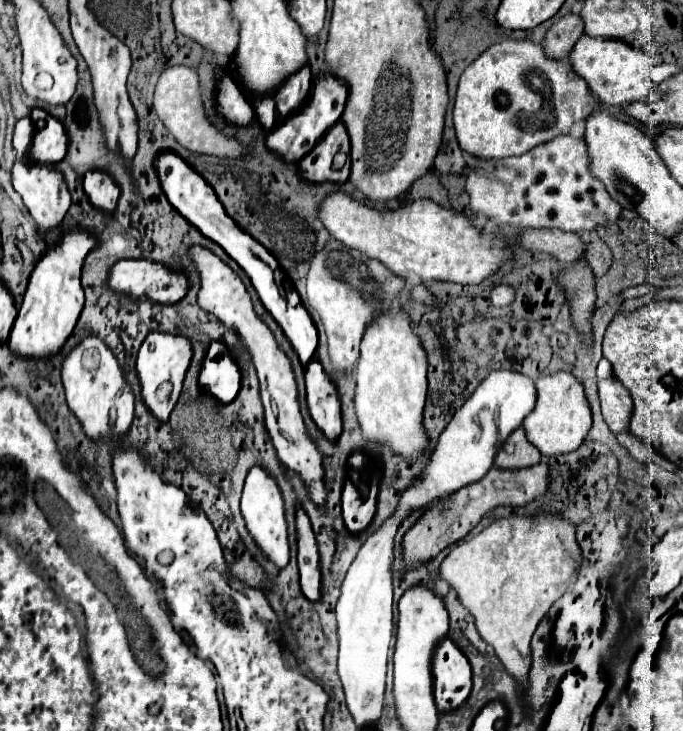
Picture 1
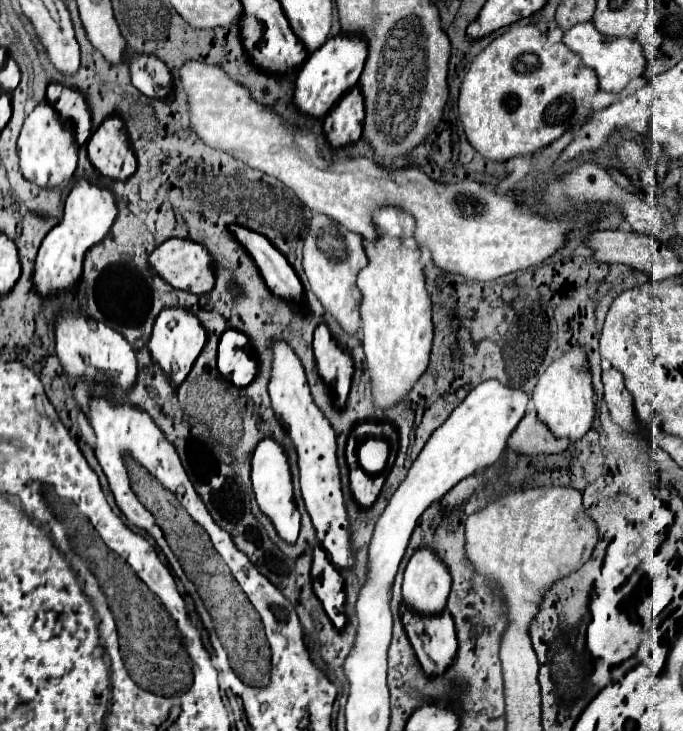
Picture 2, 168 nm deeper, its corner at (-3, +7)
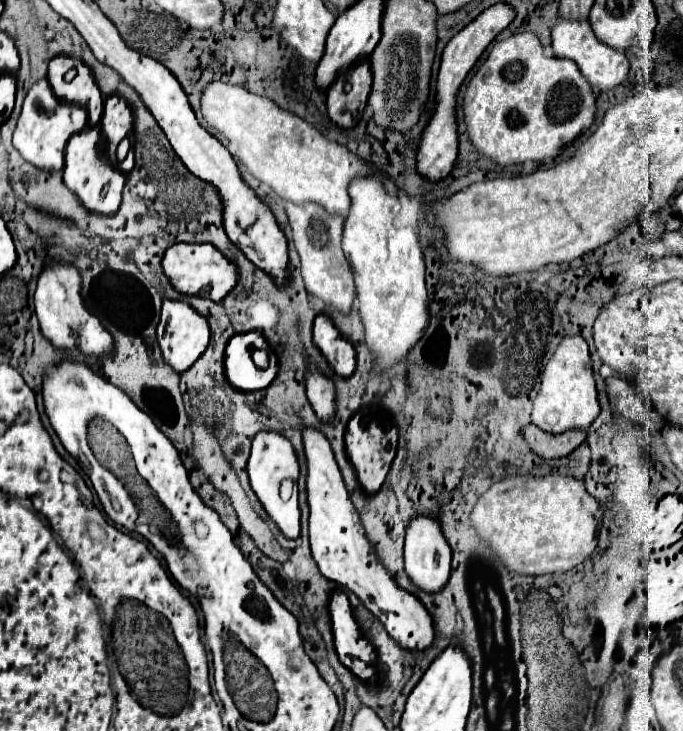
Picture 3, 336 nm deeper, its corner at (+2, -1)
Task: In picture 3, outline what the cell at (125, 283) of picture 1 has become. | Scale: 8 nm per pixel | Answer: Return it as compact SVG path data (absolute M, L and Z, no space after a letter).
M173 244L163 258L163 272L171 280L173 288L181 294L193 294L203 296L215 302L221 302L233 288L239 278L239 272L235 266L231 266L231 260L223 258L215 246L209 244Z

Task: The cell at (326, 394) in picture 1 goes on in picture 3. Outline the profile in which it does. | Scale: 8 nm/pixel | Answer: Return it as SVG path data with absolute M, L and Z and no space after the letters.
M319 314L315 318L313 340L317 348L327 356L331 368L339 376L351 376L355 370L355 348L353 344L335 328L329 316Z

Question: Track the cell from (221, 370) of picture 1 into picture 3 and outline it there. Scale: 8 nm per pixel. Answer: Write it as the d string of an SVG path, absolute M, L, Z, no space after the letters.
M245 332L245 334L235 334L225 350L225 374L227 380L237 388L237 390L261 390L267 388L275 374L279 372L277 360L271 360L271 366L267 370L255 368L251 360L253 348L259 344L259 348L269 350L267 340L263 338L261 332Z

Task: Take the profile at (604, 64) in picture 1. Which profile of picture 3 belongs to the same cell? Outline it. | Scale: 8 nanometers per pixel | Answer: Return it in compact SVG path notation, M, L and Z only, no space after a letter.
M559 18L557 24L551 28L551 38L553 38L553 52L559 58L569 58L573 60L581 74L591 82L595 92L605 92L611 90L615 86L619 86L629 72L629 60L625 58L623 52L613 50L609 46L603 46L603 42L599 42L599 38L595 38L595 32L591 30L589 22L583 20L567 20L567 18Z

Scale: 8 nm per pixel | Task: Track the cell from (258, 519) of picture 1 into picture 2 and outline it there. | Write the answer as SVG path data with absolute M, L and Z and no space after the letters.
M264 438L254 450L252 486L254 486L254 498L256 498L262 514L272 520L278 536L284 542L294 544L298 538L298 530L300 530L300 514L296 510L294 496L292 496L292 478L290 478L290 470L288 470L288 460L286 460L282 446L270 438Z

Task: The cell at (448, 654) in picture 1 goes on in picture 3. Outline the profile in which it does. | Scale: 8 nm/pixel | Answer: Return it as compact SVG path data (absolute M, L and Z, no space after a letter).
M313 428L303 430L307 456L307 500L309 500L309 538L311 552L321 574L343 588L355 592L361 602L381 620L389 636L407 650L423 650L433 642L433 620L417 596L399 588L391 572L377 558L359 514L349 500L341 472L333 458L327 438Z

